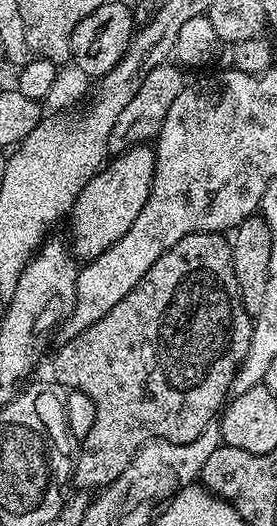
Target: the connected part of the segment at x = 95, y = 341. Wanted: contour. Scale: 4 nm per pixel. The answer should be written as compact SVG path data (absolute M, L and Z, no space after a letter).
M222 233L190 234L185 236L185 240L173 244L173 248L169 248L169 252L165 252L161 260L153 264L153 268L149 268L147 275L137 283L133 292L129 292L129 296L125 296L125 300L121 300L121 304L113 304L113 308L109 308L109 312L105 312L101 320L97 320L89 328L82 330L75 338L66 339L62 343L64 346L56 352L54 381L68 391L85 392L85 396L95 401L97 408L97 420L89 436L82 439L83 451L80 454L78 451L73 462L73 479L75 478L76 484L79 485L76 487L80 491L96 492L95 490L101 489L102 486L113 485L127 469L128 471L132 469L131 461L133 463L136 461L141 447L146 446L152 438L168 438L170 442L191 442L197 436L201 436L201 432L209 429L214 423L211 421L214 418L216 421L217 413L224 409L228 401L227 394L232 393L231 382L235 379L239 366L242 365L249 352L253 314L252 311L251 314L247 311L247 306L243 303L243 294L239 291L242 290L241 284L235 275L235 263L231 261L232 243L228 239L226 242L223 238L226 237Z

